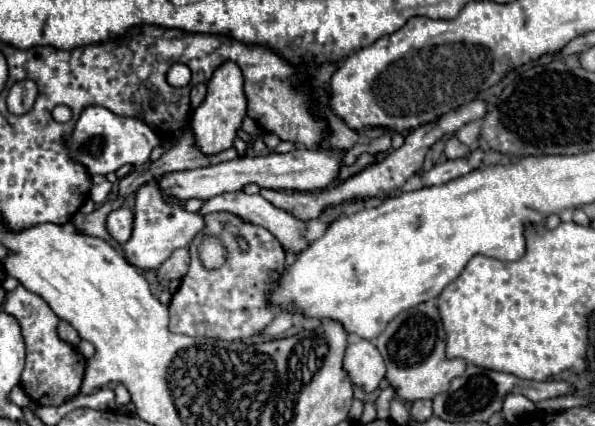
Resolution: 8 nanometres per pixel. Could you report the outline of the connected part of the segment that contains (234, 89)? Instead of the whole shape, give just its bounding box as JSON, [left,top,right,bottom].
[192,61,246,155]

